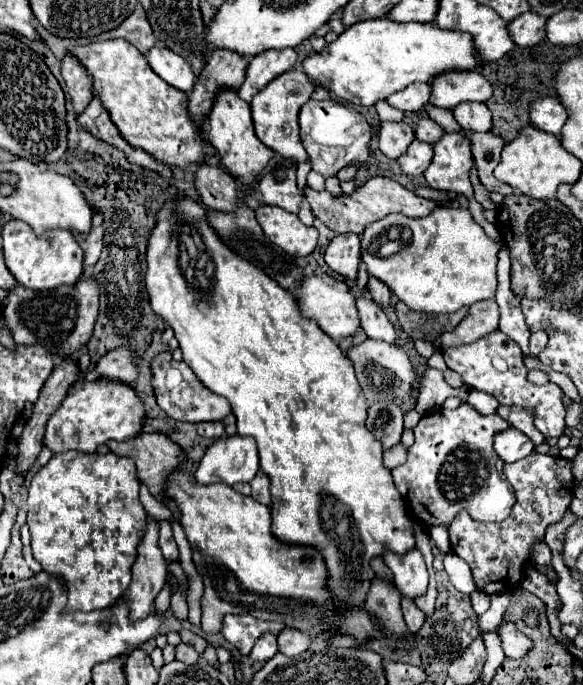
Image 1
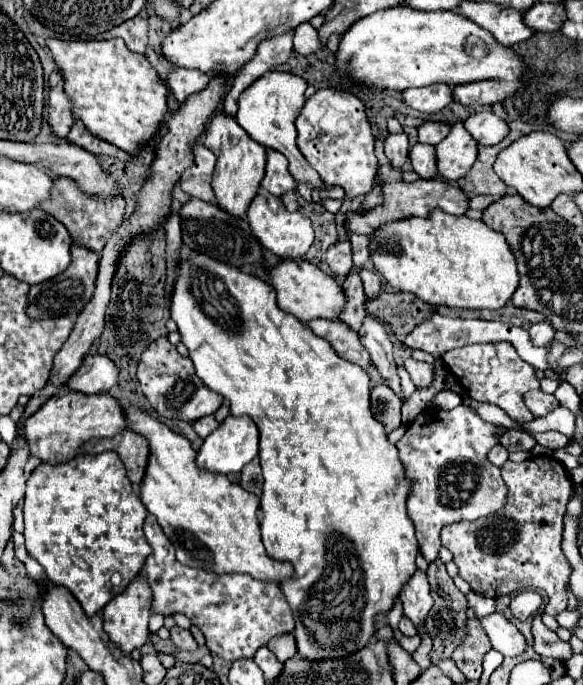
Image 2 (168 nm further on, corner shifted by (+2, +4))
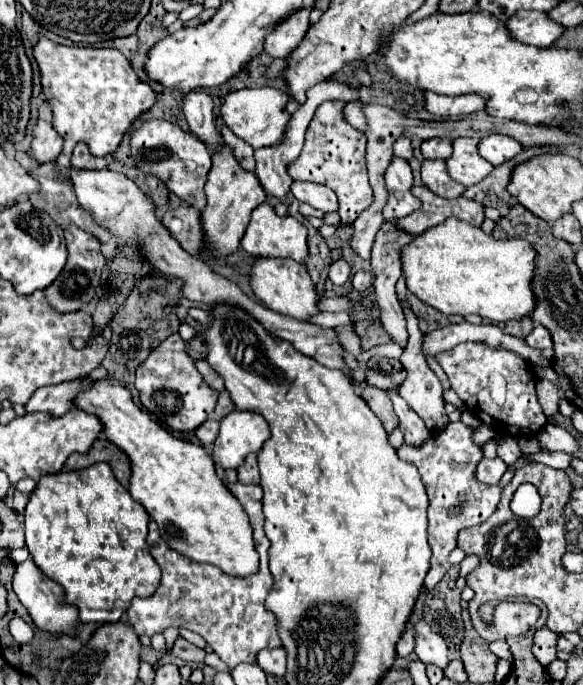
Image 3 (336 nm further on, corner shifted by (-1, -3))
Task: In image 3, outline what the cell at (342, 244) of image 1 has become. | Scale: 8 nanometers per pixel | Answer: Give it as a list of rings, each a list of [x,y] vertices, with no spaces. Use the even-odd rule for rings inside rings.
[[[344,259],[334,261],[334,263],[328,267],[328,279],[330,279],[334,285],[344,285],[344,283],[350,279],[350,265],[348,265]]]

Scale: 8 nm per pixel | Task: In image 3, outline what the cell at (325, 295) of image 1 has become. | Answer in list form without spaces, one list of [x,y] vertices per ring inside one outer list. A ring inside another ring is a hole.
[[[260,257],[254,267],[252,267],[252,289],[256,293],[256,297],[272,311],[280,313],[280,315],[288,315],[294,317],[298,321],[308,321],[310,317],[314,317],[316,313],[320,313],[318,303],[320,303],[320,295],[316,291],[314,281],[310,279],[306,267],[302,263],[296,263],[292,259],[272,259],[272,257]]]

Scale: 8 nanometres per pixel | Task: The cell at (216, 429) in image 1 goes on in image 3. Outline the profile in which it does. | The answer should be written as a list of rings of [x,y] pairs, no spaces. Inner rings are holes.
[[[208,419],[194,433],[196,433],[196,437],[200,439],[202,445],[212,445],[214,439],[218,437],[218,421],[216,419]]]

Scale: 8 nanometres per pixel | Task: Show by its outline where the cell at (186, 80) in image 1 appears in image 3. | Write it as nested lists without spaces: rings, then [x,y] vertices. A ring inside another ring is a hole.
[[[196,89],[196,91],[188,91],[184,95],[182,103],[184,103],[184,117],[190,125],[190,131],[200,141],[206,141],[210,145],[210,153],[218,151],[218,147],[222,143],[220,143],[220,133],[214,127],[214,113],[212,113],[214,101],[212,101],[212,97],[206,91]]]

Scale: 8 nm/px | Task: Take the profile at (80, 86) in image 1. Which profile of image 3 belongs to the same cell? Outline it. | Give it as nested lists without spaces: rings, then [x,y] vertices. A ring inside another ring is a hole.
[[[44,101],[38,111],[38,123],[34,127],[34,139],[32,139],[32,157],[38,163],[56,161],[56,157],[62,151],[62,139],[56,135],[56,129],[52,127],[52,109]]]

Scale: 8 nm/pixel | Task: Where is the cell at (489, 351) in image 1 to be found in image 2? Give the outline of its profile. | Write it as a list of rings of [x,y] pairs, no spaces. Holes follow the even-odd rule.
[[[469,344],[455,348],[453,352],[445,352],[441,360],[451,370],[451,374],[457,376],[469,398],[477,402],[491,402],[503,408],[515,422],[531,422],[535,418],[525,406],[523,394],[527,390],[539,388],[539,380],[535,378],[535,370],[525,364],[525,360],[517,356],[517,352],[513,352],[511,344]]]

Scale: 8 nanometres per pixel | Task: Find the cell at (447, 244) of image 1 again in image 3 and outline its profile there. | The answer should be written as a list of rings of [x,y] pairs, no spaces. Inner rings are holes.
[[[458,219],[416,235],[400,251],[408,291],[446,315],[476,313],[494,323],[526,317],[534,307],[530,289],[536,251],[524,239],[494,239]]]

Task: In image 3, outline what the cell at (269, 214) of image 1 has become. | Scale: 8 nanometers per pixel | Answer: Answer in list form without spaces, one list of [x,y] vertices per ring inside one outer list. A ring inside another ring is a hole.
[[[262,203],[252,211],[252,219],[242,237],[242,247],[246,253],[254,257],[278,257],[278,259],[294,259],[302,263],[308,255],[306,239],[308,239],[308,229],[304,223],[300,223],[294,217],[278,217],[270,203]]]

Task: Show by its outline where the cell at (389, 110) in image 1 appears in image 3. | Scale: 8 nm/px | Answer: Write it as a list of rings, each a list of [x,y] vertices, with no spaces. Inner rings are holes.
[[[400,135],[394,143],[394,155],[402,157],[402,159],[410,159],[412,157],[412,145],[410,145],[410,137],[408,135]]]

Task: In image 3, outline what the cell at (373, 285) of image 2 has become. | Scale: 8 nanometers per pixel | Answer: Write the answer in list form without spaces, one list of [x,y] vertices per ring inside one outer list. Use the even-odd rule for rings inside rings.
[[[356,271],[352,277],[352,285],[358,293],[366,293],[372,289],[372,275],[366,271]]]

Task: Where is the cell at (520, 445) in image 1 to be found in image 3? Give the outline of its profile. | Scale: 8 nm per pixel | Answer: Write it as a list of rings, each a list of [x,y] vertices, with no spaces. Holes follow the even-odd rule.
[[[500,457],[482,459],[476,467],[476,477],[480,477],[482,483],[498,483],[504,471],[506,471],[506,463]]]

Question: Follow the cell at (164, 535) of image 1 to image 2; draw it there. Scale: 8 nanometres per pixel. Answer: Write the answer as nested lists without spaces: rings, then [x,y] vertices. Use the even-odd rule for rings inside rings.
[[[147,516],[145,518],[145,538],[153,548],[153,554],[149,556],[149,560],[145,562],[145,566],[141,568],[139,576],[147,578],[151,592],[153,592],[153,602],[151,602],[151,612],[155,614],[185,614],[207,638],[207,648],[211,650],[211,654],[217,654],[223,660],[239,660],[239,658],[253,658],[255,652],[265,646],[271,638],[279,636],[279,634],[289,634],[293,632],[293,614],[289,612],[289,604],[285,600],[285,596],[281,596],[281,590],[277,584],[273,582],[261,582],[261,580],[253,580],[247,574],[211,574],[199,568],[189,568],[183,566],[175,560],[175,552],[173,552],[173,544],[169,544],[169,540],[165,538],[165,534],[161,532],[161,526],[157,524],[155,516]]]

